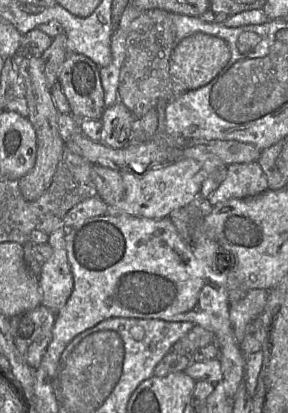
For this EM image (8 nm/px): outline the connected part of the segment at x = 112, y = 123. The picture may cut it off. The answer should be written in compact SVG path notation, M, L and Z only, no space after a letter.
M120 100L105 108L100 119L103 130L102 139L99 142L111 148L127 146L135 118L132 112Z

